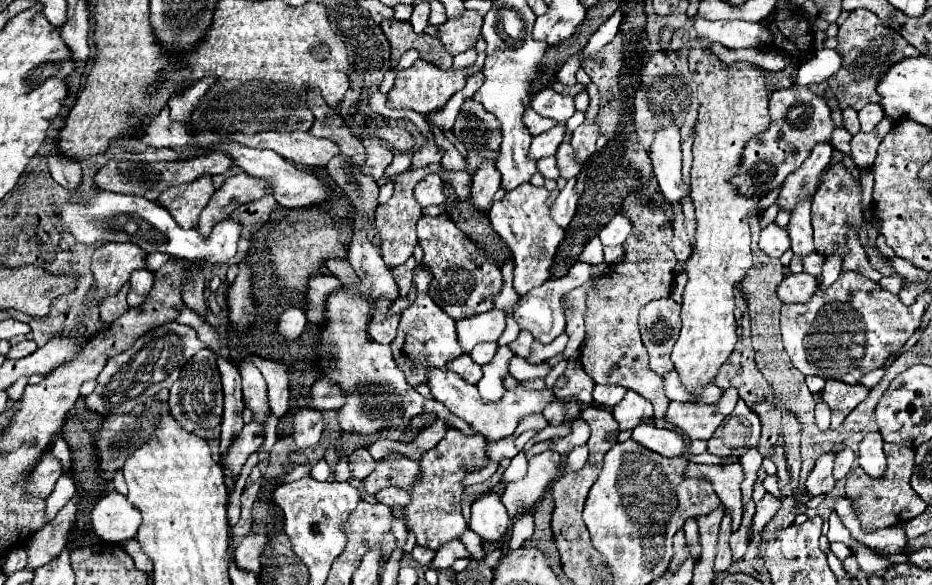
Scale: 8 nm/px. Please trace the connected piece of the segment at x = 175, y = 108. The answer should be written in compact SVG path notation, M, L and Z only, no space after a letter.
M201 78L195 80L189 88L185 88L181 94L175 94L167 100L167 106L171 110L173 122L191 122L191 112L199 106L201 96L205 96L205 90L209 90L215 84L215 78Z

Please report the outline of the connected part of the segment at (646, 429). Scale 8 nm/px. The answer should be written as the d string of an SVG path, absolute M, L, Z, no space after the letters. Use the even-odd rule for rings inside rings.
M653 424L637 426L631 436L637 444L653 450L661 456L681 456L681 454L703 454L707 450L705 440L695 440L695 444L685 444L677 432L655 428Z

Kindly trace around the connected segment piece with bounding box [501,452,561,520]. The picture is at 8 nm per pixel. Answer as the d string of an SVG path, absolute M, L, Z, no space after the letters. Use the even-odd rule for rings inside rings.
M543 452L529 460L529 470L523 480L507 484L501 502L507 506L509 516L521 516L525 512L533 512L535 502L543 496L543 490L559 476L561 454Z

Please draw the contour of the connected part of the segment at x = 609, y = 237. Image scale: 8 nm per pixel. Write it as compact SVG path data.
M617 212L611 222L599 232L599 238L605 246L617 246L617 244L625 244L627 236L633 232L633 224L631 220L623 214L623 212Z

